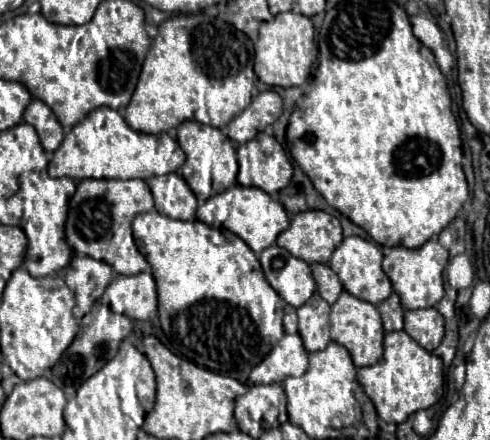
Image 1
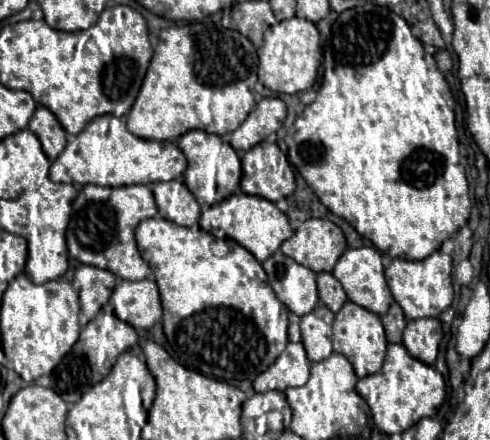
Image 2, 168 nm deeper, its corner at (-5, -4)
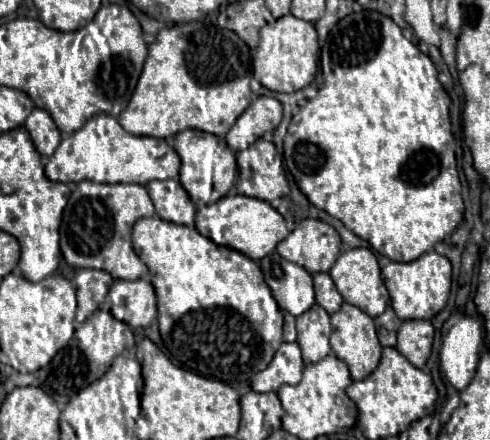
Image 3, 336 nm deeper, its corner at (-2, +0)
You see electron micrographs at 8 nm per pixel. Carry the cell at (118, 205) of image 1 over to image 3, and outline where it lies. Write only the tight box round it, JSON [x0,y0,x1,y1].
[61,182,155,280]

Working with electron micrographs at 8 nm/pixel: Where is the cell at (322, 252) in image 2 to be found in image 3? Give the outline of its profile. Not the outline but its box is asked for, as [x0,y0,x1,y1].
[277,218,341,274]

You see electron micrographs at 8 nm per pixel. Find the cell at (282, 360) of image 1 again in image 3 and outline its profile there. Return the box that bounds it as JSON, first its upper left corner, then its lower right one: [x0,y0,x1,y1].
[251,342,305,392]

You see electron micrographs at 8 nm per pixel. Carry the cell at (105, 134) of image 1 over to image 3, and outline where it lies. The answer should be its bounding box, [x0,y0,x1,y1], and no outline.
[45,114,179,186]

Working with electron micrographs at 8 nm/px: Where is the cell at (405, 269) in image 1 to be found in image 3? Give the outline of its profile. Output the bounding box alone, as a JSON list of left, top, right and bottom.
[381,252,451,320]

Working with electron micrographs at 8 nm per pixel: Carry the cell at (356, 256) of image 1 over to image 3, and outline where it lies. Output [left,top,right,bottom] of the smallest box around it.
[331,248,389,318]

